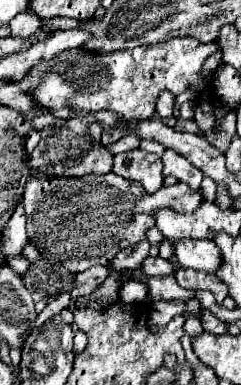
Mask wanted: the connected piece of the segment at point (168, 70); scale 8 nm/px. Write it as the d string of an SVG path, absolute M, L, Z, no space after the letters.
M175 38L157 46L117 50L105 56L85 54L81 48L73 48L37 64L21 82L17 82L17 88L21 92L29 92L29 86L37 86L37 74L45 70L45 74L41 74L41 82L45 82L45 86L37 90L37 98L41 98L45 108L77 108L77 112L109 110L125 120L147 120L155 112L155 100L161 90L171 90L179 96L185 90L197 88L201 98L209 96L211 78L203 80L199 70L205 58L215 50L215 44L203 44L195 38Z

